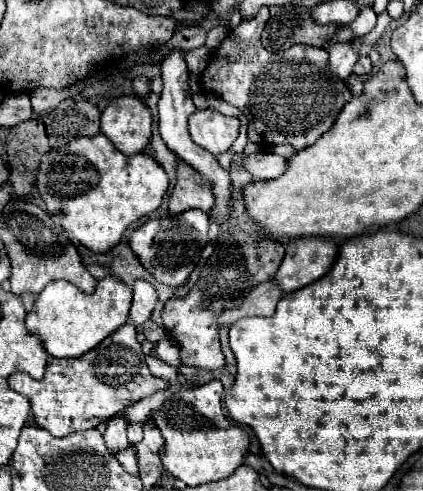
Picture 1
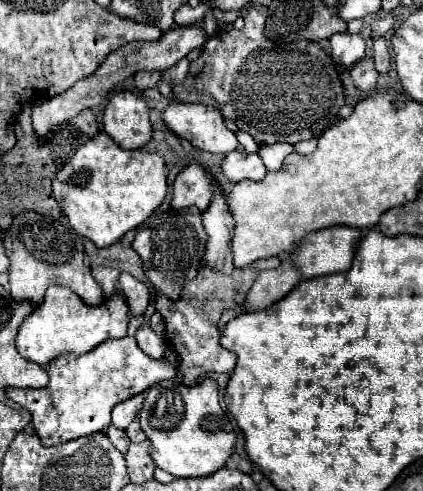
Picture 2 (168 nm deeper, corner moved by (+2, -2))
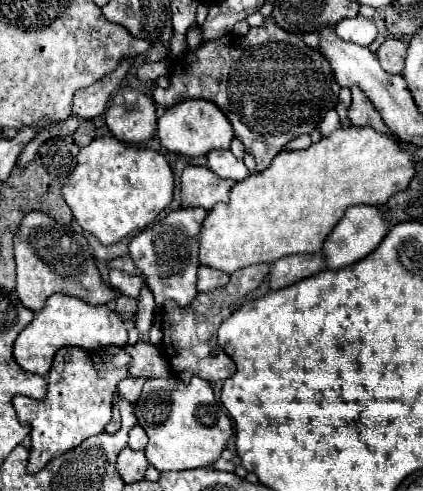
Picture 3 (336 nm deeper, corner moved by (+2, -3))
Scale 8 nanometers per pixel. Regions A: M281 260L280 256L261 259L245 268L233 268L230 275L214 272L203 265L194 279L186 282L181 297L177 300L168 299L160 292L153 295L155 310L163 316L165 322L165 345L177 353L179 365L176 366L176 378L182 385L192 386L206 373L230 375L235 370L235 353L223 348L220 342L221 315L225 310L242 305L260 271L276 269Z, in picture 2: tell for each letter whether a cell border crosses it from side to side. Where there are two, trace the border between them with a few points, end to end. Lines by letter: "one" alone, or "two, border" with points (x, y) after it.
A: one

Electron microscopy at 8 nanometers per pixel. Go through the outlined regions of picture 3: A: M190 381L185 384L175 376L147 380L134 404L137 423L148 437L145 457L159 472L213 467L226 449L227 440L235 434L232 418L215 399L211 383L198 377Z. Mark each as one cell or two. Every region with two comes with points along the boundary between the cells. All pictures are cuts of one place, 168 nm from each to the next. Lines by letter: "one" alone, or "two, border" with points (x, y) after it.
A: one

